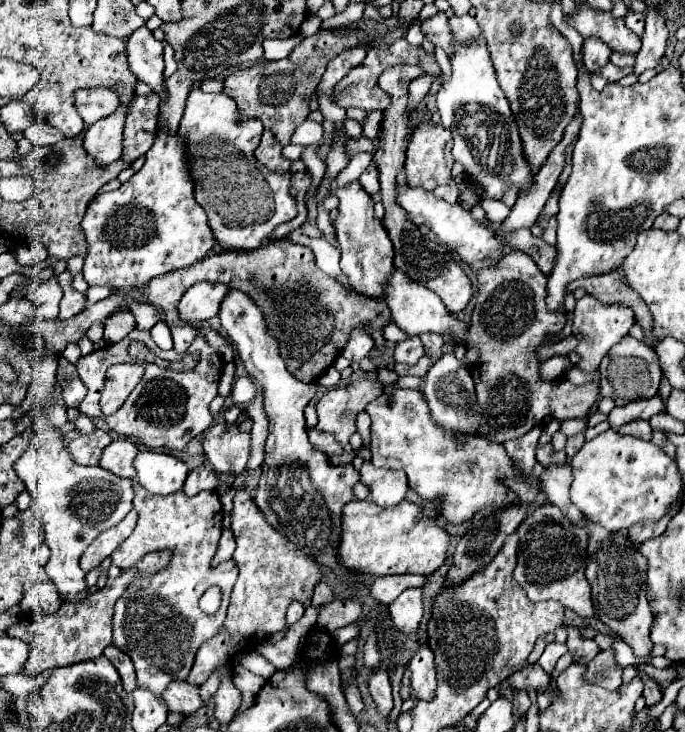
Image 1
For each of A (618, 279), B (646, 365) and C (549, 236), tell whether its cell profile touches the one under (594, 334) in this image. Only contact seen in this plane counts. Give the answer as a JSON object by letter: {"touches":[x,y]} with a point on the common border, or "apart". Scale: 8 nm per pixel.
{"A":{"touches":[612,304]},"B":{"touches":[610,348]},"C":"apart"}

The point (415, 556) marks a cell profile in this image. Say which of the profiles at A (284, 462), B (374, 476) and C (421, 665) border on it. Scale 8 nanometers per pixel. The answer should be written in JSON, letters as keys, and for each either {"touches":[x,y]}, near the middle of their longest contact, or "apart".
{"A":{"touches":[340,540]},"B":{"touches":[383,505]},"C":"apart"}

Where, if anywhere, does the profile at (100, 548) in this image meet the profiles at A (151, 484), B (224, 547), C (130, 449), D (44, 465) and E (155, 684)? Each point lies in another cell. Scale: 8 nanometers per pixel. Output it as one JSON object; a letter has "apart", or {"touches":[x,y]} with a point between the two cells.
{"A":"apart","B":"apart","C":"apart","D":{"touches":[98,536]},"E":{"touches":[131,531]}}

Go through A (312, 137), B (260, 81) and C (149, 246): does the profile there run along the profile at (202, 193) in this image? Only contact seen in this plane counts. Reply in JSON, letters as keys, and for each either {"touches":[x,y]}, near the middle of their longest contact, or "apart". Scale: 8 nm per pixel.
{"A":"apart","B":{"touches":[241,113]},"C":{"touches":[193,187]}}

